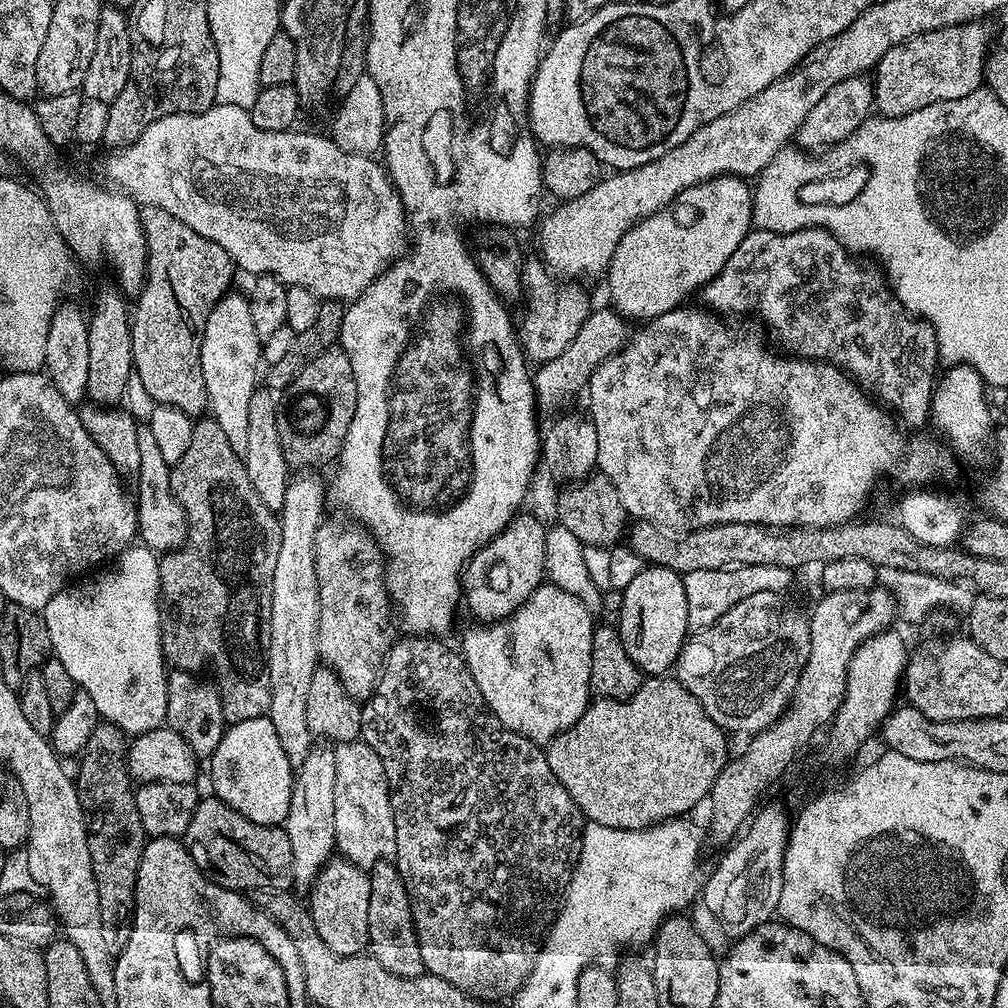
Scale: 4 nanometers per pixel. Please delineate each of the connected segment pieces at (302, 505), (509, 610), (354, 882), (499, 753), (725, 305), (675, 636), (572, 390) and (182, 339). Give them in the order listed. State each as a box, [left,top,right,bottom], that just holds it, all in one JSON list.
[[268,474,326,766],[462,514,546,624],[306,858,370,956],[360,634,586,1002],[703,228,941,429],[618,566,690,677],[534,306,630,413],[130,204,234,418]]

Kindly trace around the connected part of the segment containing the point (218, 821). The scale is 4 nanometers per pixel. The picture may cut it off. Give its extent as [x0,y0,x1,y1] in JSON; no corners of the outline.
[182,794,294,893]

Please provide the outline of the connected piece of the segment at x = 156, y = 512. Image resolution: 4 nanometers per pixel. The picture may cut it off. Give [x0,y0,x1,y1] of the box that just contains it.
[134,426,188,554]

